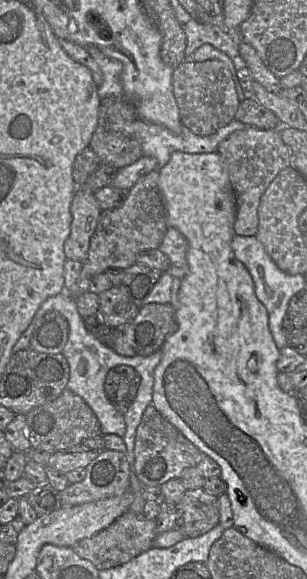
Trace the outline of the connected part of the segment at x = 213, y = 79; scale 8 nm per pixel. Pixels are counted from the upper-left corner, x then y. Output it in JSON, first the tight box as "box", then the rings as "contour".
{"box":[172,60,240,135],"contour":[[[185,60],[174,69],[172,87],[181,123],[194,134],[211,135],[235,119],[240,101],[231,72],[223,62]]]}

